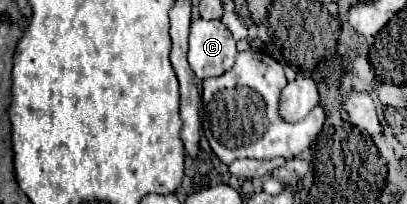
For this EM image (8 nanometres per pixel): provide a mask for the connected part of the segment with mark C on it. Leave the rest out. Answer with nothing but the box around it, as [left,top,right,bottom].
[189,18,235,78]

